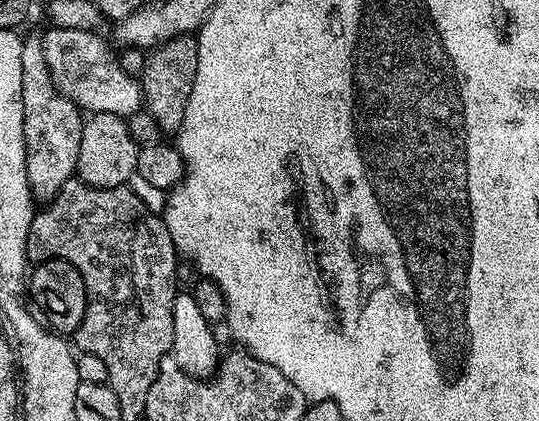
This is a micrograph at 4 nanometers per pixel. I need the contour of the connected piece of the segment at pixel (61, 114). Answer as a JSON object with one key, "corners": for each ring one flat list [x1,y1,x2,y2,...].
{"corners":[[26,36,22,41,22,101,24,102,24,142,26,143,26,173,28,174,28,186,30,187,30,195,38,202,49,202,57,196,58,191,62,189,64,182,70,180,78,170,78,155,80,154,80,134,84,123,83,113,78,105,74,104,64,94,58,92,58,88,52,82,50,71,46,66,46,51,41,39,38,40,34,36]]}

